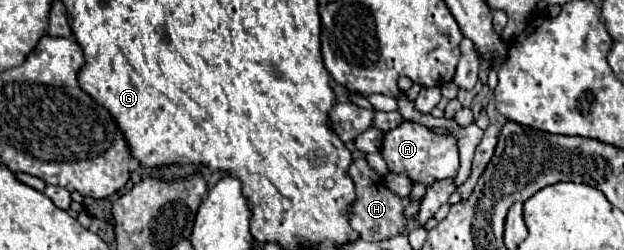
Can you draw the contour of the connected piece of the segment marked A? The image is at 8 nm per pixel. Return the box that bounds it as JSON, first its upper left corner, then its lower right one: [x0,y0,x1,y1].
[382,121,460,187]

